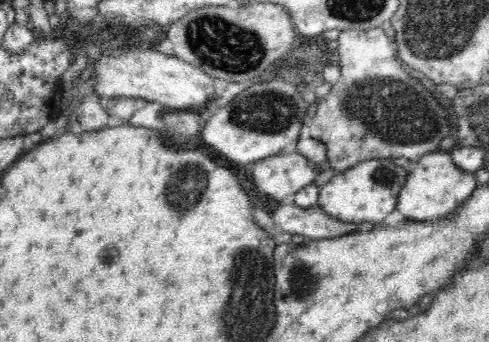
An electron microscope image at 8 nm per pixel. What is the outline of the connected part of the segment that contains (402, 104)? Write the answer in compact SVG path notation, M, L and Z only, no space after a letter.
M380 26L368 30L352 28L340 31L337 41L341 67L338 83L320 99L316 114L309 124L310 138L320 141L326 147L326 160L330 163L330 169L339 173L365 160L393 160L396 157L409 158L414 164L426 152L439 150L440 140L449 136L453 127L450 126L448 113L432 96L433 92L400 68L394 38L388 38Z

